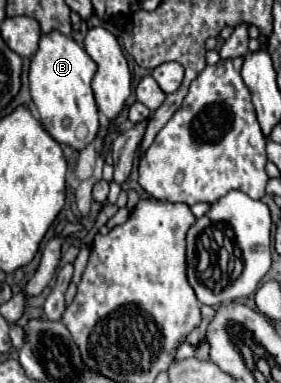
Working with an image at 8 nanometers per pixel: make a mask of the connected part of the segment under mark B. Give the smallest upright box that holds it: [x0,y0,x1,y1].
[28,31,98,151]

